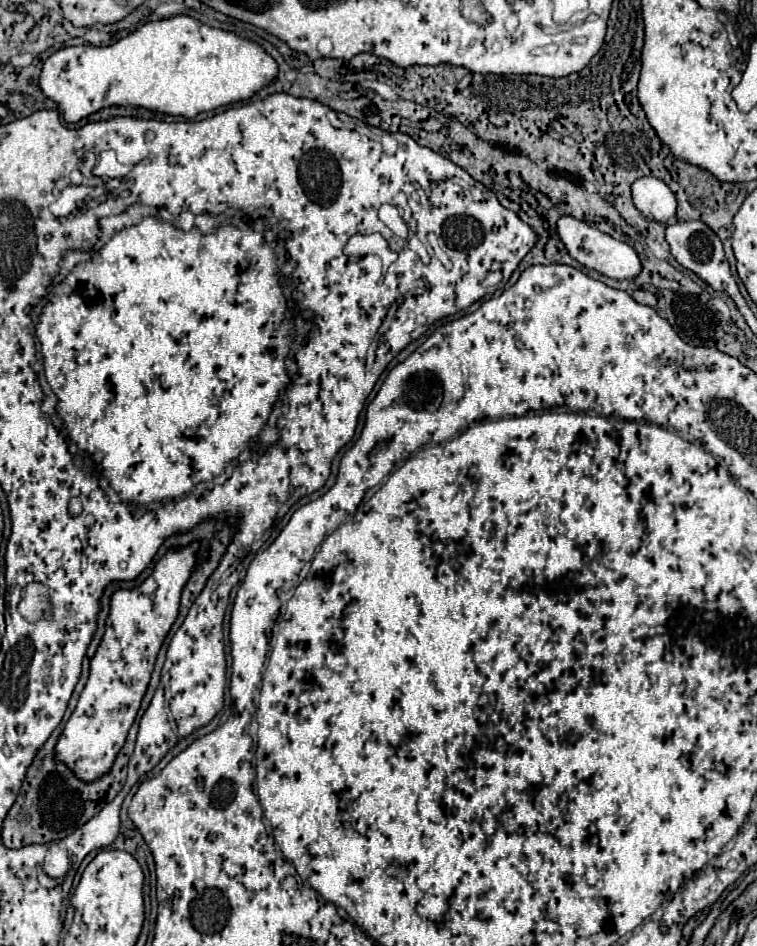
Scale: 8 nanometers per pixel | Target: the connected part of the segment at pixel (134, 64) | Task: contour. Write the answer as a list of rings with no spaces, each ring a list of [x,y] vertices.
[[[174,16],[166,20],[146,22],[138,30],[130,32],[116,44],[110,46],[70,46],[54,52],[40,72],[42,92],[54,100],[62,112],[64,120],[74,124],[88,118],[94,112],[110,106],[134,106],[146,108],[170,116],[194,118],[200,112],[210,112],[232,102],[248,100],[262,86],[276,78],[276,62],[254,42],[244,40],[232,32],[204,26],[190,16]]]

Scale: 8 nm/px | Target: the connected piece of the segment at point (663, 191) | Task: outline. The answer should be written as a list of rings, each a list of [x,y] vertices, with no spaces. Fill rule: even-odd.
[[[640,178],[632,184],[634,206],[648,222],[670,224],[676,218],[676,196],[658,178]]]

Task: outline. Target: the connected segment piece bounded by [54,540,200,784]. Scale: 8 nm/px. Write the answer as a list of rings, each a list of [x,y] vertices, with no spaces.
[[[198,540],[186,548],[170,548],[140,586],[130,590],[120,588],[110,598],[110,616],[106,618],[104,638],[90,660],[90,678],[78,698],[76,710],[54,746],[54,756],[58,756],[68,768],[74,768],[86,784],[110,772],[124,746],[126,734],[146,694],[158,650],[178,616],[180,594],[186,580],[190,580],[190,572],[194,572],[194,556],[198,556],[198,548]]]

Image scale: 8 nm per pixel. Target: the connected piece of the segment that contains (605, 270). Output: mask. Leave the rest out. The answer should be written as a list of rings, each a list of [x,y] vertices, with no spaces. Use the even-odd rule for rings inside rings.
[[[562,216],[558,220],[558,234],[560,240],[564,242],[564,246],[568,248],[570,256],[576,258],[582,266],[592,268],[608,278],[616,278],[616,280],[632,280],[634,276],[638,276],[638,272],[642,272],[642,262],[640,256],[636,254],[636,250],[620,240],[614,240],[612,236],[572,218],[572,216]]]

